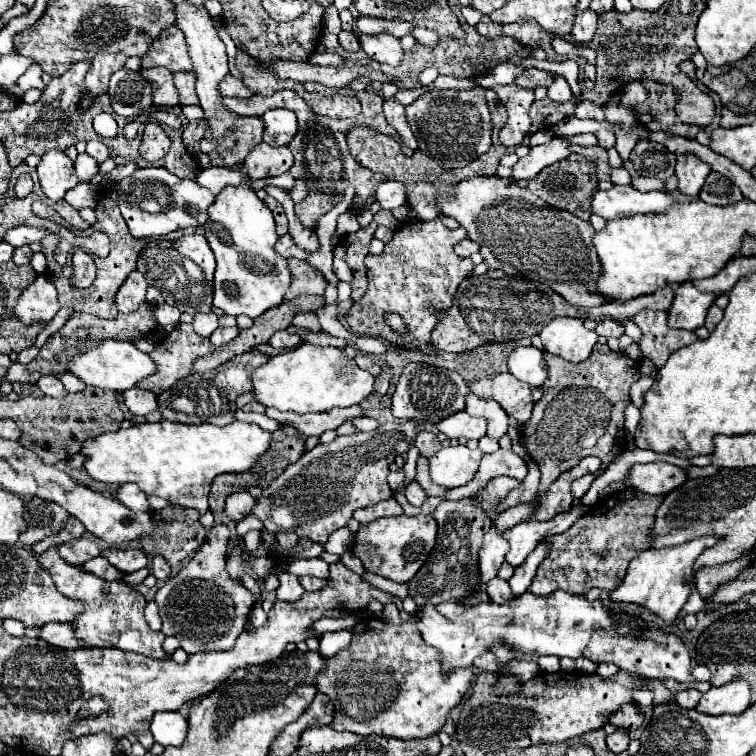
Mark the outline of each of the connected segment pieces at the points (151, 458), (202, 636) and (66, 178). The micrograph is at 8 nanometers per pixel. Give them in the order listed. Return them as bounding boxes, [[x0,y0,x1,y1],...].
[[81,420,271,514],[155,526,259,654],[37,150,79,202]]

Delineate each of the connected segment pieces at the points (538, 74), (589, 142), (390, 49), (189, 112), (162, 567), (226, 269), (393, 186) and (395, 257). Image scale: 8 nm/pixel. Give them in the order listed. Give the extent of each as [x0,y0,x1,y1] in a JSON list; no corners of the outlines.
[[515,70,553,90],[566,133,598,146],[357,34,403,66],[181,105,206,121],[151,556,171,582],[203,180,291,318],[375,182,407,210],[345,218,475,348]]

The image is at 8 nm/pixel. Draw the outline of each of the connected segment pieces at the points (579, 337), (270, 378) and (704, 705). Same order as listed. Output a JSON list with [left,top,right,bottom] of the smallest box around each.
[[539,318,597,364],[251,344,373,414],[695,680,751,716]]

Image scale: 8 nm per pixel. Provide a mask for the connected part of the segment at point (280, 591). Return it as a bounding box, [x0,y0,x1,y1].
[275,572,303,602]

